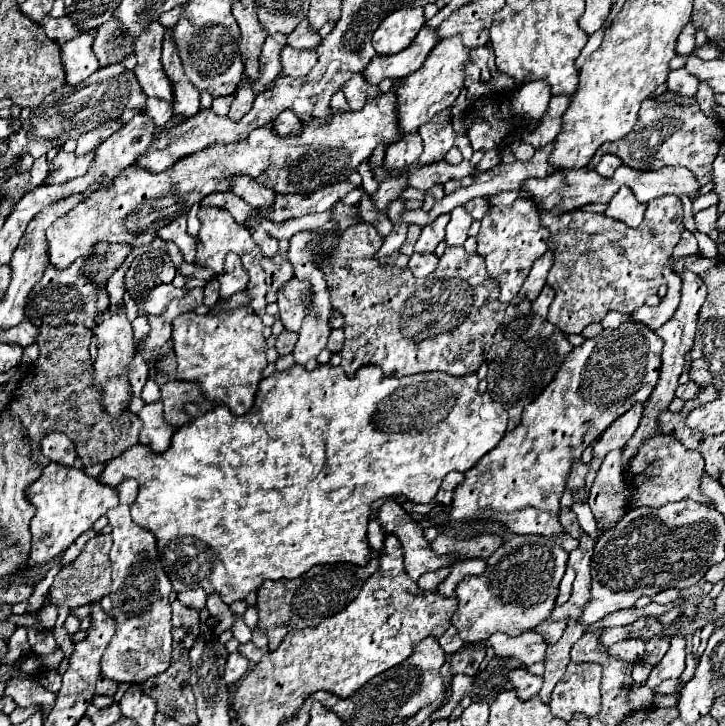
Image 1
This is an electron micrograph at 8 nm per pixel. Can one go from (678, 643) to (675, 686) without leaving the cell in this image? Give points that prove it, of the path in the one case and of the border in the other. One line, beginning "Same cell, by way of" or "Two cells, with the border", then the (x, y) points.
Two cells, with the border (651, 688), (657, 688), (657, 686), (660, 686), (664, 681), (676, 680), (677, 678), (679, 678)

